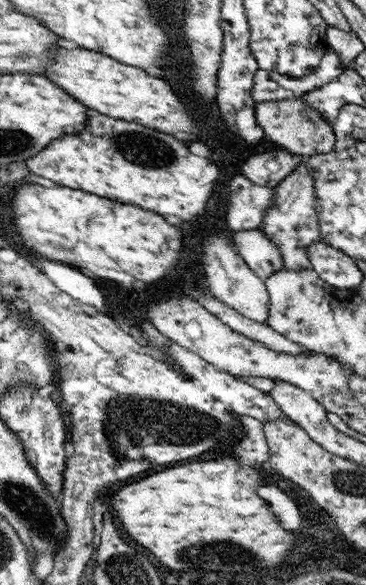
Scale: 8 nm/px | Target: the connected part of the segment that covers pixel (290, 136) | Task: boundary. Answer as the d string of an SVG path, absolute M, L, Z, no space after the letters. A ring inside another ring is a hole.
M303 96L291 97L279 101L261 102L255 104L255 118L257 124L263 129L264 138L282 146L283 149L291 154L301 155L304 158L327 154L334 147L335 135L333 127L316 110L305 105Z

